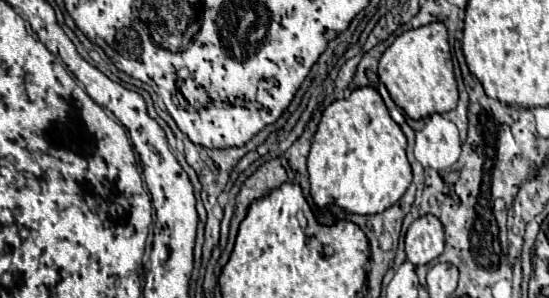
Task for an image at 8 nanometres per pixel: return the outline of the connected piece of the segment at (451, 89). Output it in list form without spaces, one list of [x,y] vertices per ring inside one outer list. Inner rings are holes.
[[[436,21],[398,35],[380,57],[378,77],[386,85],[392,101],[412,119],[452,111],[458,101],[458,87],[452,69],[446,27]]]

